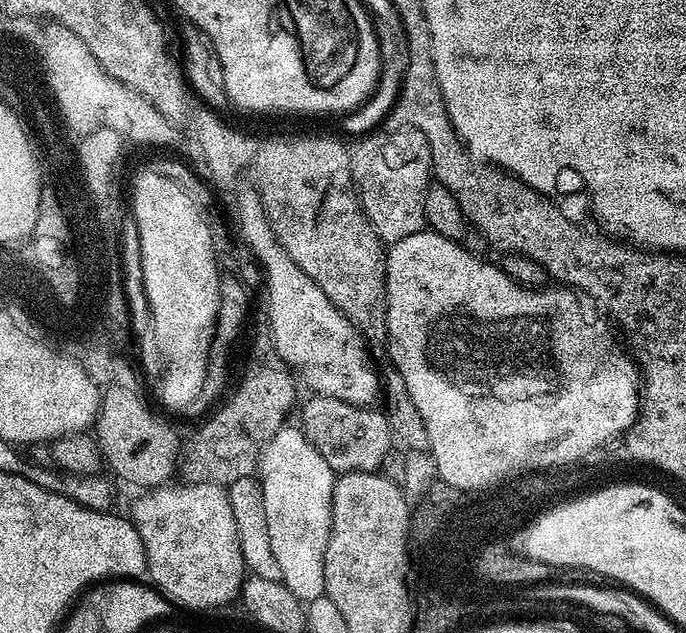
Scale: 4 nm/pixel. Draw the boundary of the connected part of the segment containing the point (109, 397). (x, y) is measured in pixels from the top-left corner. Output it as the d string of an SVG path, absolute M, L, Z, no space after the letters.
M137 389L107 391L100 397L100 411L94 421L100 428L104 445L103 463L107 467L109 464L126 483L137 484L140 490L155 490L167 485L182 456L182 440L180 444L177 429L166 428L168 420L163 415L155 416L148 407L145 401L137 400Z

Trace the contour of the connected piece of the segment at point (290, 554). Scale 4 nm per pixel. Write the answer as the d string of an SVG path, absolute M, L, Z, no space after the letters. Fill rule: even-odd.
M285 426L270 438L270 442L265 446L264 453L260 455L258 465L258 479L262 486L262 502L266 502L266 530L270 530L270 546L274 549L274 558L278 558L278 570L285 585L291 590L300 601L309 602L324 595L324 555L326 554L326 542L330 538L330 526L332 525L332 485L334 483L334 473L332 467L318 454L316 447L311 444L296 426Z

